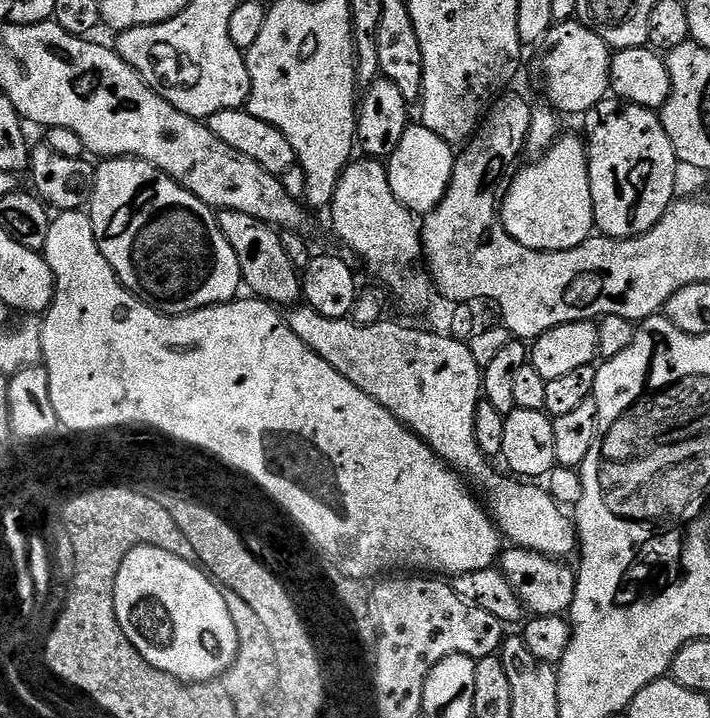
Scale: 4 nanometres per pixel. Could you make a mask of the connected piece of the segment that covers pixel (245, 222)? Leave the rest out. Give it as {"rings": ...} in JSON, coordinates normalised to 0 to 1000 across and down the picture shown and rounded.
{"rings":[[[311,294],[307,301],[310,319],[335,354],[338,389],[356,414],[377,419],[385,426],[411,426],[425,412],[425,384],[410,368],[394,336],[396,325],[387,316],[369,311],[363,304],[339,295]]]}

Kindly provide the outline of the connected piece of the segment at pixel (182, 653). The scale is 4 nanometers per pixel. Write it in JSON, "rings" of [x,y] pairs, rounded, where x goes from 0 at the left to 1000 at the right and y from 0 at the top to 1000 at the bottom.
{"rings":[[[213,755],[197,758],[177,772],[177,777],[163,801],[158,826],[161,827],[161,850],[166,861],[166,872],[172,872],[177,889],[183,889],[183,894],[194,905],[194,911],[200,911],[200,916],[206,916],[206,922],[211,922],[211,928],[217,928],[224,936],[239,939],[262,953],[290,953],[314,943],[315,937],[321,935],[321,929],[332,919],[332,907],[338,898],[335,894],[335,877],[330,877],[330,864],[324,861],[324,850],[318,850],[318,833],[314,823],[306,818],[299,804],[287,795],[286,790],[277,788],[270,780],[251,777],[245,772],[220,762]]]}

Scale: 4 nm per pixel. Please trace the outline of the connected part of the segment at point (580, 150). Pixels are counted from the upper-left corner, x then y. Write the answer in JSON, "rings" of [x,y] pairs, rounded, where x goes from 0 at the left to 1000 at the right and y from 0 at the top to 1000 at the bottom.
{"rings":[[[790,187],[759,219],[756,228],[744,228],[721,251],[715,269],[708,269],[701,294],[704,308],[735,343],[759,351],[790,351],[811,345],[835,327],[839,305],[831,276],[831,242],[828,241],[828,209],[815,188]]]}

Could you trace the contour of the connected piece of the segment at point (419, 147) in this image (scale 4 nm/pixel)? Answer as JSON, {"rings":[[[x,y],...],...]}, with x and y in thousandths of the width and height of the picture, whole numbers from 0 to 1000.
{"rings":[[[586,170],[576,175],[566,187],[566,198],[545,219],[544,233],[549,265],[555,265],[555,276],[566,281],[582,298],[601,298],[610,295],[631,263],[631,253],[637,247],[637,233],[642,230],[638,202],[630,201],[611,181],[599,178]]]}

